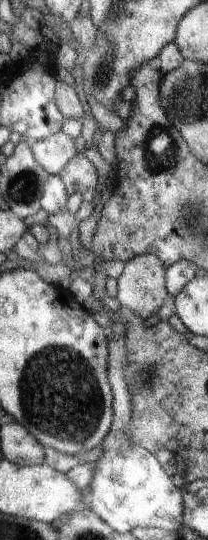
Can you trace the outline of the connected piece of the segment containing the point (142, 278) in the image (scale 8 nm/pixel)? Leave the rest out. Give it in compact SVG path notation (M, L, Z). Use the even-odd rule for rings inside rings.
M139 254L124 265L124 272L118 280L117 301L127 313L147 320L164 303L167 285L164 285L164 273L167 273L163 261L153 254Z

